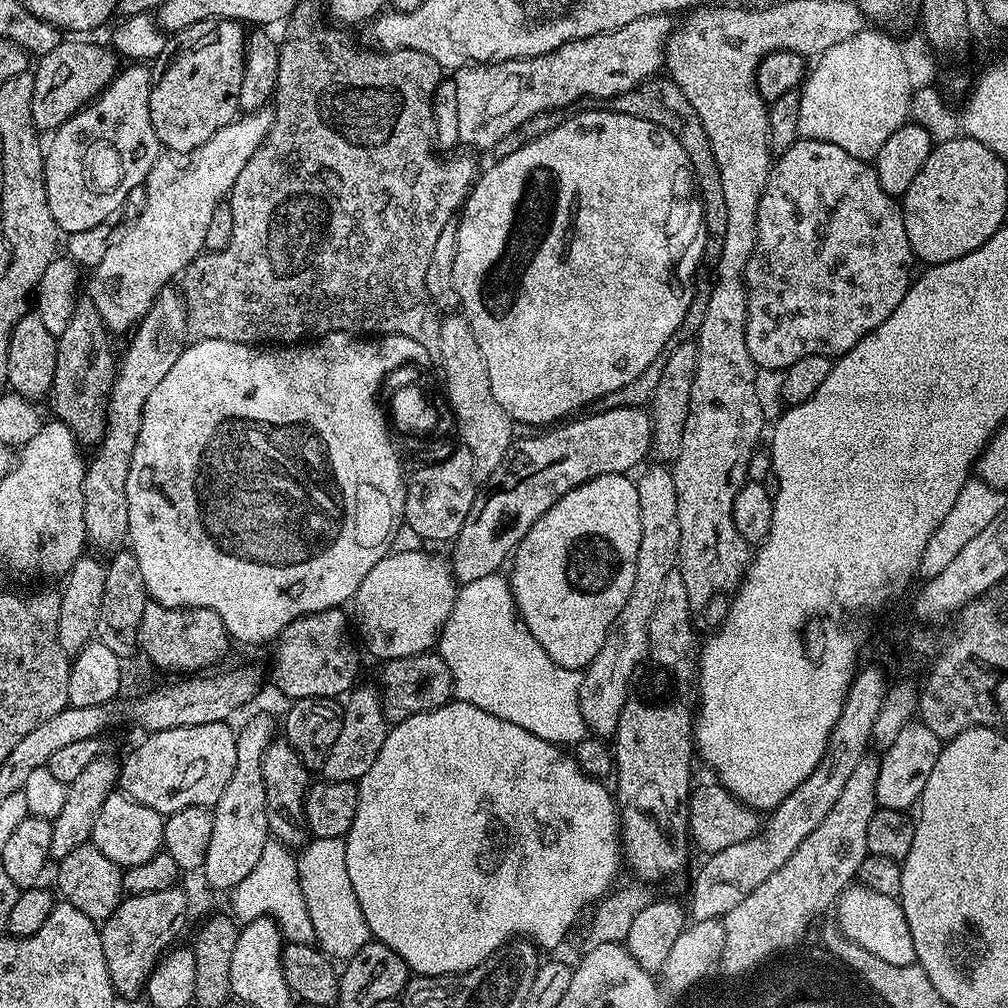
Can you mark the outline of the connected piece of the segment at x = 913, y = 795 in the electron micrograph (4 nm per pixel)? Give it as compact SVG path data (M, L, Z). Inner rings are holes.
M923 722L907 724L894 738L889 748L883 749L879 757L880 769L876 779L876 802L881 808L903 812L911 809L919 801L922 790L926 790L926 781L930 778L930 770L934 770L934 762L938 762L938 754L942 747L939 736L934 734Z

